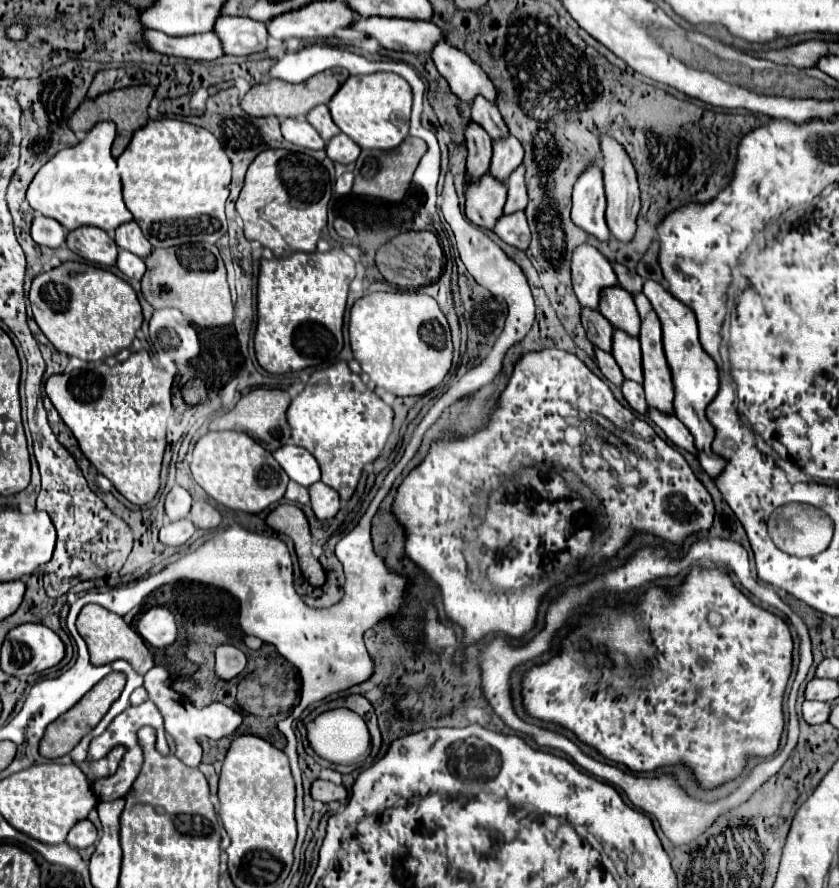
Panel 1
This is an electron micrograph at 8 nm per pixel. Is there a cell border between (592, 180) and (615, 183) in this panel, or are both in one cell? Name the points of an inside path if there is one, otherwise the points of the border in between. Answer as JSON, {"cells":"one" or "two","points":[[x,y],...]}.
{"cells":"two","points":[[600,163],[603,172],[605,197],[607,198],[605,219],[606,224],[610,229],[612,238]]}

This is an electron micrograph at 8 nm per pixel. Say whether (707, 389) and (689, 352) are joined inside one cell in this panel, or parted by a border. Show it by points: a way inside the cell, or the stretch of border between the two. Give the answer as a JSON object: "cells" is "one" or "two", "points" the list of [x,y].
{"cells":"one","points":[[700,381]]}

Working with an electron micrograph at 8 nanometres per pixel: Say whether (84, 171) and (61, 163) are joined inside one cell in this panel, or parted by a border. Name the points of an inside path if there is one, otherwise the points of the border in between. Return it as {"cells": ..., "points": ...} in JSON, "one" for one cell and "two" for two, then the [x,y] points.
{"cells":"one","points":[[76,165]]}

